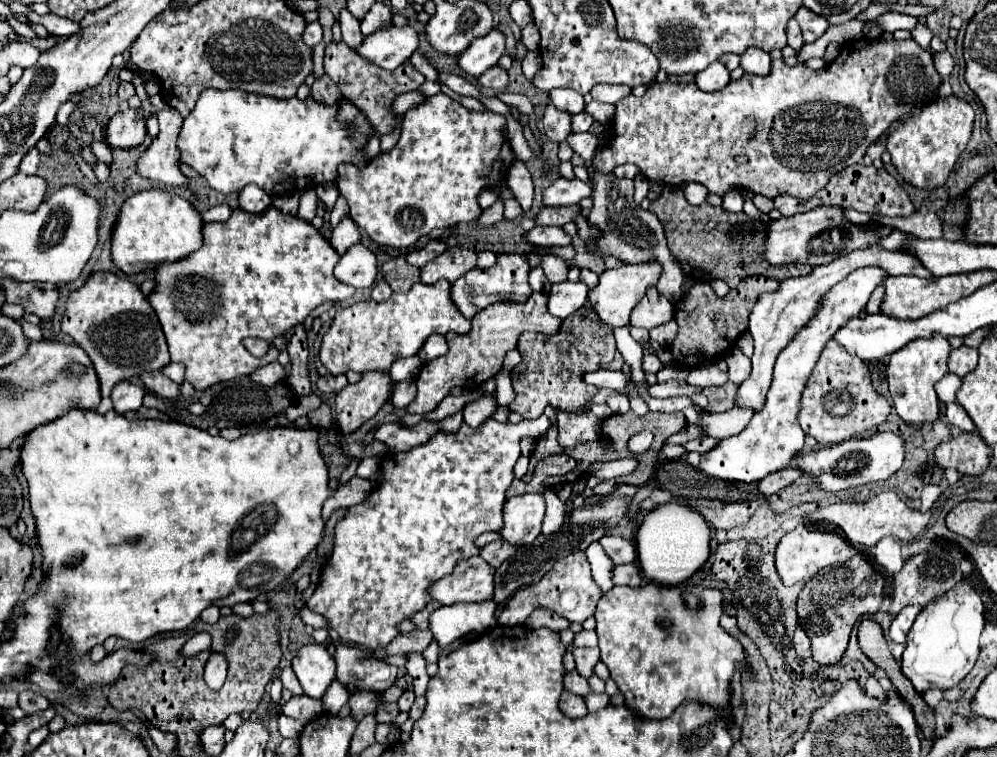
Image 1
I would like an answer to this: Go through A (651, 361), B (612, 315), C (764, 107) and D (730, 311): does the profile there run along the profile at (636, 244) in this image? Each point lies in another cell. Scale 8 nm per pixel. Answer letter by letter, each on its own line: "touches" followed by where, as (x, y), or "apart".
A: apart
B: touches (646, 261)
C: touches (600, 170)
D: touches (681, 298)

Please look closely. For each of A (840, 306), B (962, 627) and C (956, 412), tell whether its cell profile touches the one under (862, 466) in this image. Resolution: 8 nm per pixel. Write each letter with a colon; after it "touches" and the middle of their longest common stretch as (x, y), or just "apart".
A: touches (796, 457)
B: apart
C: apart

